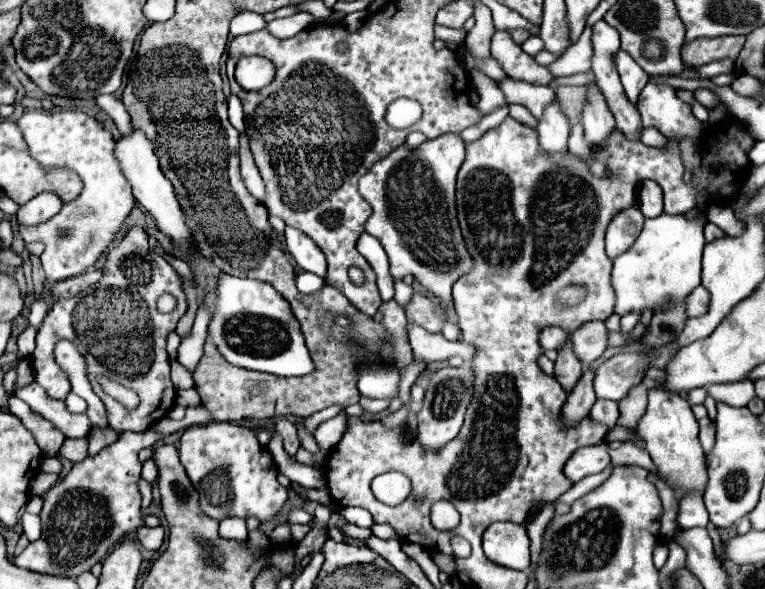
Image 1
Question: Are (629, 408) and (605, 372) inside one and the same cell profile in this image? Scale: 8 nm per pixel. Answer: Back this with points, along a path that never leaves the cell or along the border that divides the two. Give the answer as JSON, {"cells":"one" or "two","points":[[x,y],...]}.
{"cells":"two","points":[[619,402],[624,397],[626,397],[626,395],[630,392],[631,388],[634,388],[636,385],[639,385],[643,380],[646,380]]}

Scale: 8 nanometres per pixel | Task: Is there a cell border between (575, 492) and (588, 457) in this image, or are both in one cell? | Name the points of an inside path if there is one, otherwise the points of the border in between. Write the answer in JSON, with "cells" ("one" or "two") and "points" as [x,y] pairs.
{"cells":"two","points":[[573,484],[577,483],[578,481],[581,481],[582,479],[585,479],[586,477],[589,477],[590,475],[601,473],[611,463]]}

